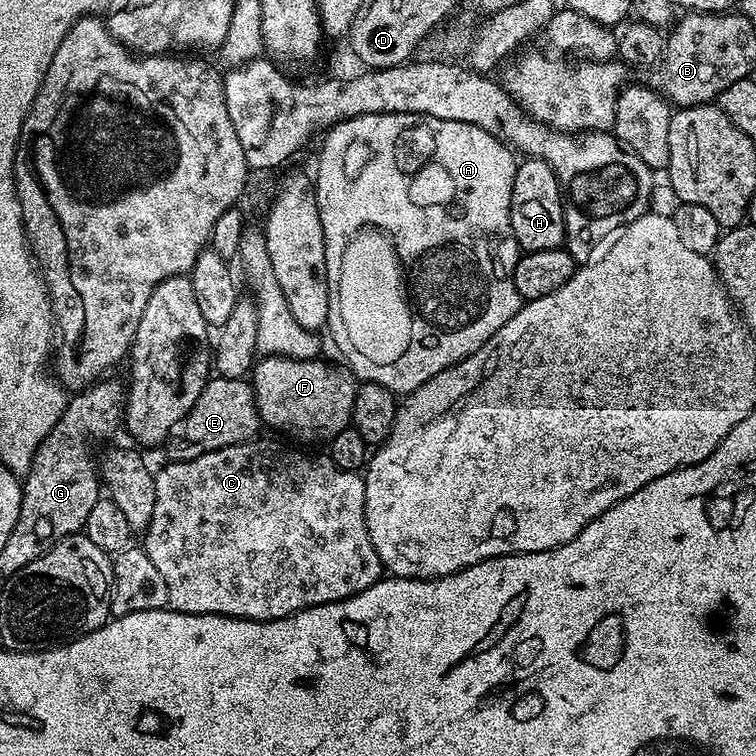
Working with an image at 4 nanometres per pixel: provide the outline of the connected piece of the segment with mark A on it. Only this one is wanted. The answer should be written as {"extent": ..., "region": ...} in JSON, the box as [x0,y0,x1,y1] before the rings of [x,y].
{"extent":[314,112,522,394],"region":[[[409,112],[355,116],[332,125],[325,136],[328,137],[316,164],[316,180],[314,176],[318,210],[324,218],[324,236],[348,236],[348,240],[352,240],[348,252],[344,252],[344,280],[340,280],[340,304],[344,304],[344,316],[340,321],[348,324],[348,337],[356,340],[356,349],[364,352],[368,360],[376,360],[376,368],[372,368],[372,364],[352,364],[352,368],[361,381],[381,384],[397,394],[407,394],[430,382],[434,374],[442,374],[442,370],[474,354],[474,350],[494,338],[494,334],[518,314],[522,298],[512,281],[512,265],[520,260],[522,249],[514,238],[510,222],[510,198],[518,160],[513,149],[478,126],[433,116],[420,117]]]}

